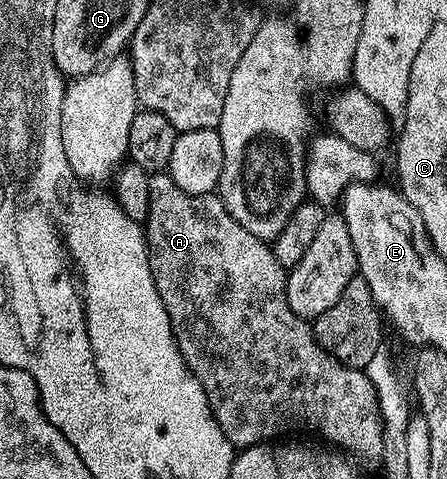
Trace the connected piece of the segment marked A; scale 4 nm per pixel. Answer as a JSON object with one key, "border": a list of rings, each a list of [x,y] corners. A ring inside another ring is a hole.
{"border":[[[167,172],[148,175],[148,183],[150,184],[150,212],[148,213],[148,221],[143,223],[143,228],[144,237],[148,239],[150,272],[154,276],[158,296],[162,296],[162,304],[170,316],[170,324],[174,332],[174,340],[178,344],[178,352],[184,363],[190,368],[192,375],[198,380],[198,384],[202,384],[210,408],[214,412],[214,420],[218,420],[218,428],[222,428],[226,440],[230,440],[233,448],[243,448],[268,444],[281,436],[296,436],[299,430],[308,430],[322,434],[325,443],[331,444],[341,451],[351,452],[353,455],[356,453],[357,456],[355,455],[355,457],[361,463],[379,463],[384,456],[384,421],[378,408],[378,396],[374,384],[363,369],[344,366],[330,352],[323,350],[318,344],[315,329],[310,325],[309,319],[300,318],[292,311],[286,296],[286,288],[288,287],[286,267],[278,264],[271,245],[265,239],[246,232],[246,228],[242,228],[242,224],[238,224],[238,220],[234,220],[234,216],[230,216],[230,212],[224,201],[220,199],[219,193],[191,194],[186,192],[174,184],[174,180]]]}

